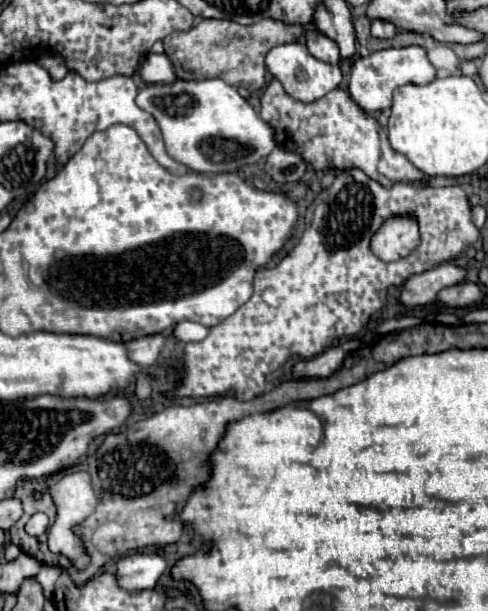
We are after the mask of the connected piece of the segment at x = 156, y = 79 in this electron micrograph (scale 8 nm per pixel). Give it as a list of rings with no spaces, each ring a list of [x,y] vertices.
[[[149,53],[143,57],[143,61],[139,65],[139,77],[147,85],[175,81],[171,61],[167,59],[167,55],[157,55],[157,53]]]

